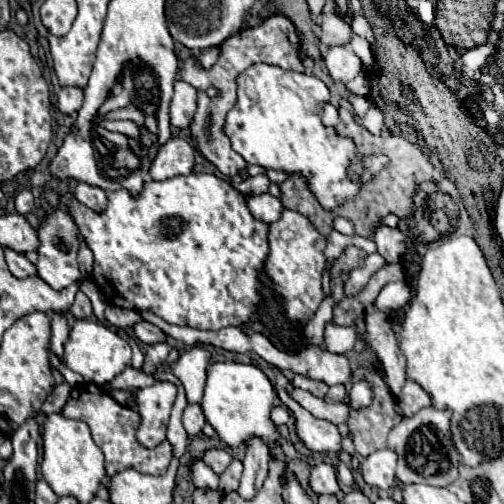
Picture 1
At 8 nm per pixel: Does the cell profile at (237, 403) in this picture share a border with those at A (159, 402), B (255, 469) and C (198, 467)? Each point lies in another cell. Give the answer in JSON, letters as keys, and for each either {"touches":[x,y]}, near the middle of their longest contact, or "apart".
{"A":"apart","B":{"touches":[260,440]},"C":"apart"}

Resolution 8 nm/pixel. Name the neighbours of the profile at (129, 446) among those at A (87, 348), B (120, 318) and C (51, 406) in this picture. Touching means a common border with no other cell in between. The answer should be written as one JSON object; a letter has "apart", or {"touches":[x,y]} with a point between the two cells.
{"A":{"touches":[93,383]},"B":"apart","C":{"touches":[66,399]}}

